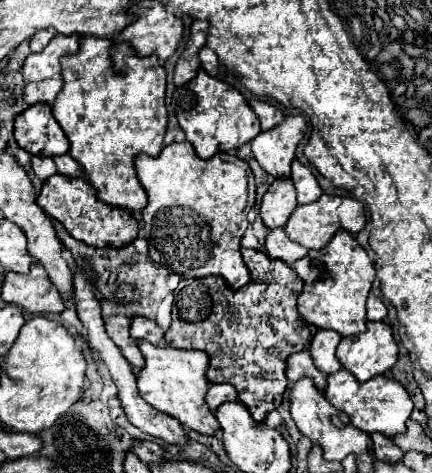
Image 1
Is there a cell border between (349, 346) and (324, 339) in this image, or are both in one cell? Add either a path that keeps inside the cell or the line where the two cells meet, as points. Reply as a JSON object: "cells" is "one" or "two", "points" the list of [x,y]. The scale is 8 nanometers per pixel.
{"cells":"two","points":[[342,368],[341,361],[336,357],[336,349],[344,337],[359,335],[367,329],[367,300],[371,293]]}

